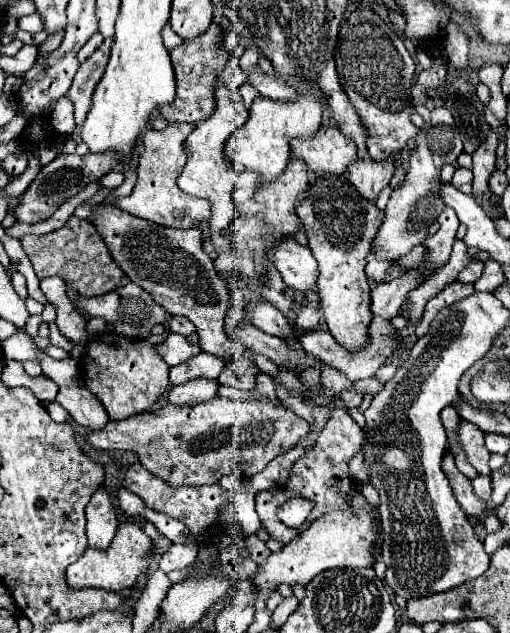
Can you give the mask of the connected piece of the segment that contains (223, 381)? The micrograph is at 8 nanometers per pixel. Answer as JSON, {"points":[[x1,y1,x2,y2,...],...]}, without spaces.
{"points":[[94,207,92,223,106,241,112,259,118,267,140,287,144,287,152,299,172,315,188,317,200,337,200,347,206,353,214,353,226,361,220,375,220,385,232,385,238,389,250,389,260,369,244,355,244,345,234,343,224,333,224,317,228,311,226,283,216,275,210,255,202,249,202,233,198,229,170,229,158,227,146,219,128,215,114,207]]}

